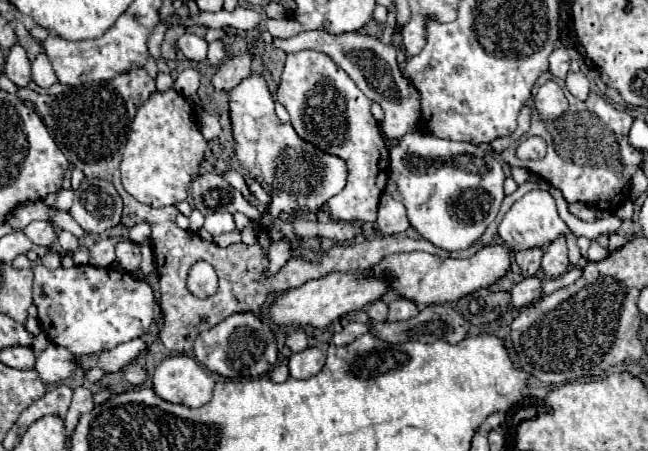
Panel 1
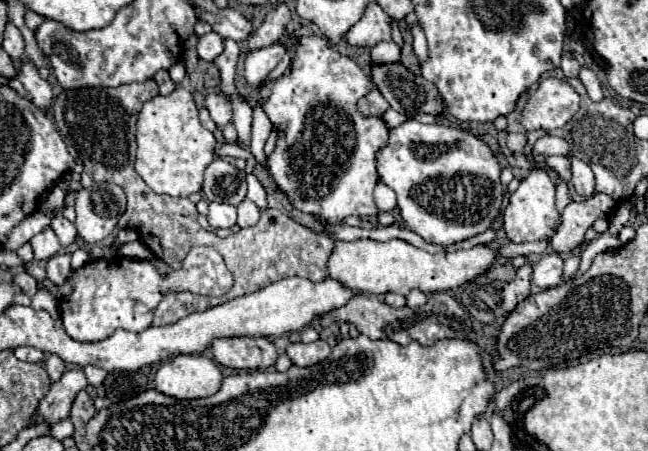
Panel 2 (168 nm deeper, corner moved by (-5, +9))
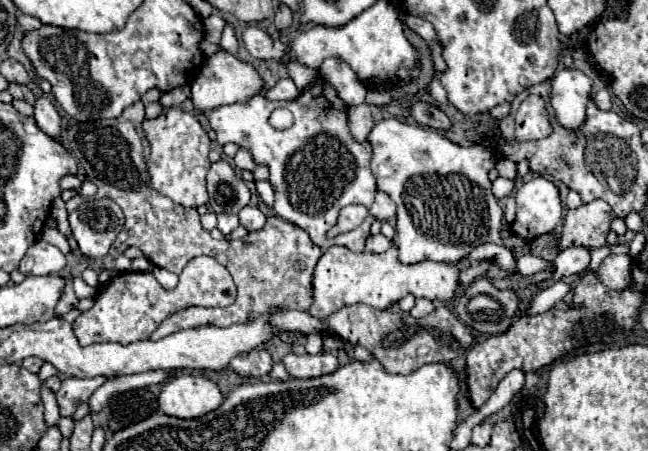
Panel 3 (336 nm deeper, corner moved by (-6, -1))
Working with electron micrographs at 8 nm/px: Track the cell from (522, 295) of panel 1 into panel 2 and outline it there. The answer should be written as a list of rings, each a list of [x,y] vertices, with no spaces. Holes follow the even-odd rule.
[[[559,254],[543,256],[533,266],[533,284],[547,290],[563,282],[563,258]]]

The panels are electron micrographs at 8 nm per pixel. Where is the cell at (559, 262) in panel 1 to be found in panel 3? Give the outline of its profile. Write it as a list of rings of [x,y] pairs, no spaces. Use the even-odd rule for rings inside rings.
[[[594,200],[576,210],[568,210],[560,236],[560,250],[568,246],[584,246],[590,250],[604,246],[612,220],[614,212],[604,200]]]

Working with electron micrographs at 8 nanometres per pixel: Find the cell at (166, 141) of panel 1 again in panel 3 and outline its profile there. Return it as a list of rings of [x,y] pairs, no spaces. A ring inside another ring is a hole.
[[[166,108],[154,120],[144,120],[142,124],[146,138],[150,140],[152,154],[148,160],[148,174],[152,186],[182,206],[200,206],[208,202],[206,192],[206,172],[210,168],[208,152],[210,138],[200,126],[196,116],[184,112],[182,108]]]

